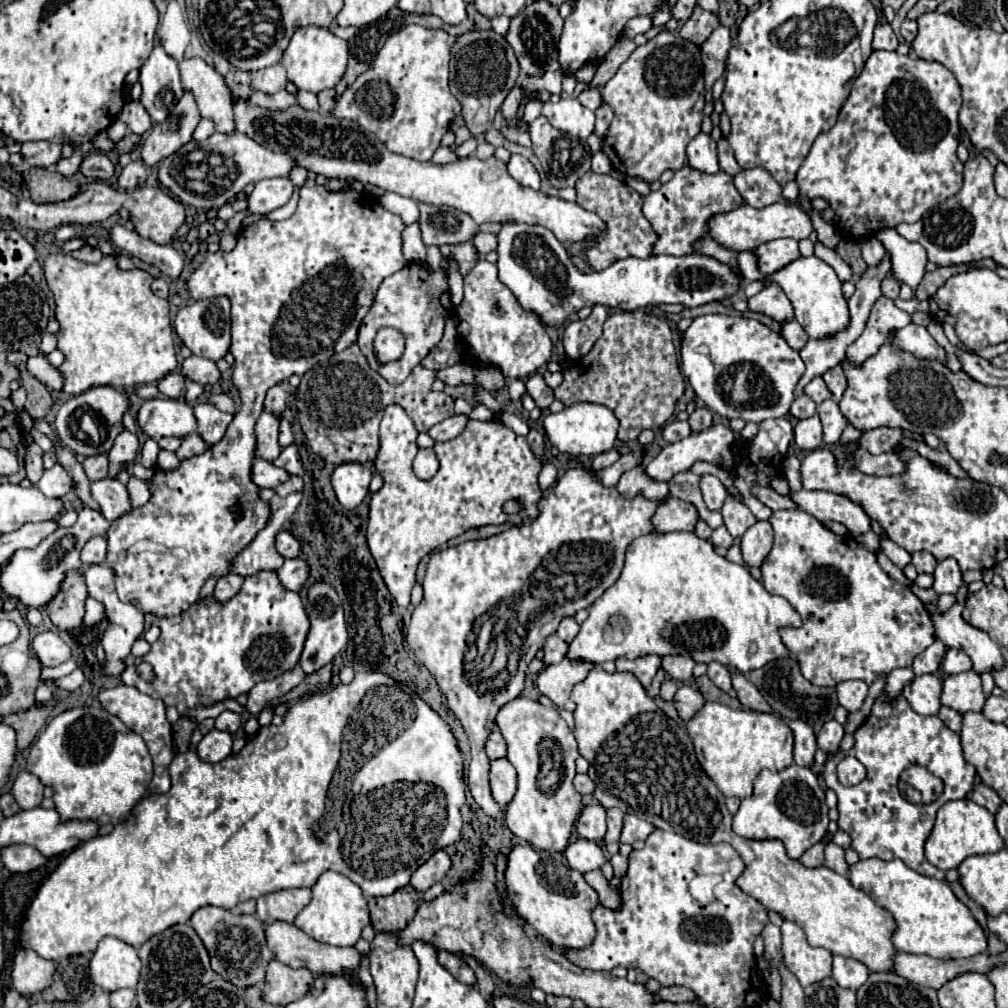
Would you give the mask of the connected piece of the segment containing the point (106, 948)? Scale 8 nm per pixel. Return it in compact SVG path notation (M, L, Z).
M111 936L99 942L99 948L95 950L89 964L93 982L107 992L115 992L119 988L135 988L139 982L139 972L141 960L137 950Z

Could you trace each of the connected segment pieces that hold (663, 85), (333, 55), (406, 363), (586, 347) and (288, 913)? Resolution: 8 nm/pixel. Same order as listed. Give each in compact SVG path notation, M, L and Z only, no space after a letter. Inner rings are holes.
M661 32L651 38L645 46L639 46L617 70L617 74L603 86L603 100L613 110L613 122L607 136L601 142L601 150L611 160L611 166L627 176L635 176L643 182L659 180L665 170L681 170L687 162L685 148L701 132L703 106L705 106L705 84L703 84L703 62L699 46L687 42L671 32Z
M303 26L293 34L293 38L291 38L291 42L283 54L281 64L287 70L287 78L293 84L297 84L297 88L317 94L321 90L337 86L337 82L345 74L347 58L349 58L349 48L347 48L345 40L333 36L327 28Z
M407 264L403 270L395 272L393 276L385 278L373 298L371 310L365 314L361 326L359 326L359 338L357 346L369 360L371 368L377 370L387 382L391 384L401 384L411 370L441 342L443 338L443 328L445 322L453 314L453 304L451 304L451 294L449 294L449 284L447 284L447 270L445 268L425 268L421 264ZM391 326L397 328L405 336L405 352L399 358L399 362L387 362L381 364L375 358L373 352L373 340L379 328Z
M595 304L593 312L585 320L575 320L565 328L563 346L569 360L579 360L591 352L595 342L599 340L601 326L609 316L609 308Z
M309 888L271 892L271 894L265 894L257 900L257 918L265 924L271 924L275 920L293 922L295 916L309 902L311 902L311 890Z

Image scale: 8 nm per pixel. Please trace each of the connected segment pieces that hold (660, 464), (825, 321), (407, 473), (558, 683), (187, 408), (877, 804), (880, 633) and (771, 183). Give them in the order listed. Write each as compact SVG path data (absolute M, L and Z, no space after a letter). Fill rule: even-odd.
M713 424L711 428L703 430L701 434L691 434L685 440L665 446L657 458L653 458L649 464L645 464L645 474L649 478L655 478L657 482L669 482L675 474L691 470L691 466L697 460L707 460L711 464L723 462L731 470L731 468L735 468L735 464L739 460L739 448L737 448L739 442L741 442L741 436L737 432L733 432L727 424Z
M801 256L795 262L789 262L787 266L783 266L783 270L769 274L769 280L779 284L783 292L787 294L787 298L793 302L795 318L803 326L803 330L809 334L809 338L823 338L847 326L849 308L841 292L841 282L835 270L827 262L819 260L817 256L807 256L807 258Z
M395 404L387 406L385 416L381 420L379 436L381 436L381 450L375 460L375 468L383 476L383 486L379 492L371 494L367 544L391 596L399 606L409 606L409 594L415 584L417 564L423 556L427 556L437 546L445 544L447 540L471 528L479 528L487 524L521 526L525 518L535 520L539 516L537 502L541 500L543 492L537 484L537 474L541 470L541 462L537 462L537 458L533 456L527 440L523 436L517 436L511 428L503 426L499 420L491 420L491 422L469 420L465 430L457 438L447 442L436 442L433 449L439 458L439 472L431 480L419 480L413 476L411 462L418 452L416 443L418 432L401 406L395 406ZM509 498L517 498L525 502L525 518L523 518L523 512L515 516L507 516L501 510L503 502L507 502Z
M563 658L559 664L545 666L541 674L537 676L537 688L541 694L551 698L557 708L575 710L571 696L571 690L575 684L579 684L587 672L591 672L595 666L591 662L571 662L571 658Z
M167 396L145 400L139 408L137 424L147 436L155 440L159 440L161 436L185 438L187 434L197 430L193 406L185 398L173 400Z
M877 696L869 718L855 730L853 738L853 754L867 768L867 778L851 788L845 788L837 780L837 764L843 760L843 756L851 756L851 750L839 752L835 758L831 758L823 772L825 786L837 794L839 828L853 838L851 846L857 850L859 858L899 858L911 870L943 880L945 872L927 862L923 846L935 824L937 810L949 800L965 798L973 788L975 768L963 758L959 734L949 730L939 716L921 716L913 712L903 696L895 698L895 702L879 702ZM911 764L925 766L933 776L943 778L945 790L935 802L917 806L899 794L897 780Z
M777 510L769 522L775 530L775 542L761 564L761 582L771 594L783 596L801 616L799 628L783 626L779 634L787 650L799 660L801 672L809 682L835 686L843 680L863 680L871 684L877 676L893 668L911 666L915 656L935 640L933 622L925 604L911 588L889 578L877 564L875 554L857 544L853 536L837 536L803 510Z
M763 168L741 170L735 176L735 188L743 196L745 204L755 206L755 208L763 208L773 202L785 202L781 194L781 186Z

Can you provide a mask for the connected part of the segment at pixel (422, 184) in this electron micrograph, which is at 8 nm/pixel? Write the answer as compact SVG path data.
M239 100L235 104L235 122L239 132L247 134L251 140L269 150L283 150L291 154L291 158L295 158L295 162L309 172L375 184L415 202L451 206L469 214L475 224L539 224L549 228L559 242L585 242L587 238L595 238L605 232L605 222L597 214L583 210L579 204L517 184L517 180L509 176L507 166L495 156L489 160L457 158L445 166L417 162L413 158L389 152L383 142L375 138L375 134L363 130L357 122L345 118L339 120L333 114L321 114L317 110L305 110L299 104L291 106L291 110L279 110L279 114L275 114L271 110L263 110L261 106L251 106L251 100Z

